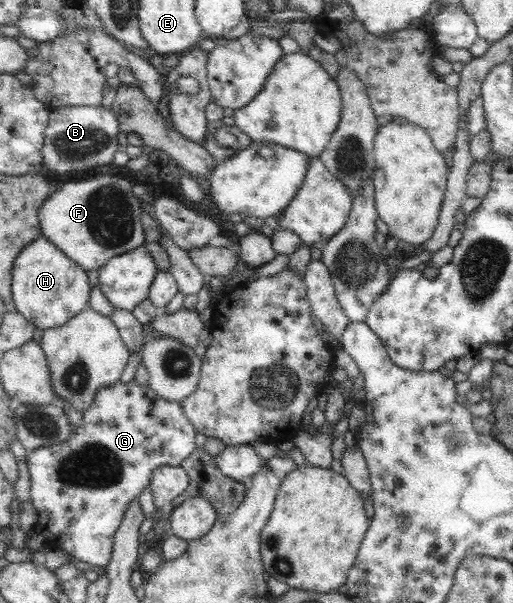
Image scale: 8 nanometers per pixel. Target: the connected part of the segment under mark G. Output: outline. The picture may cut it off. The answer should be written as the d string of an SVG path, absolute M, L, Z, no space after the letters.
M133 380L129 383L120 381L117 385L102 389L101 392L98 393L94 405L86 412L81 427L79 430L75 430L68 442L64 442L54 447L42 447L28 451L27 461L30 467L31 481L33 484L32 502L40 516L38 527L36 527L32 533L44 534L49 540L49 545L53 545L55 548L64 547L68 550L70 555L76 557L80 561L88 562L94 566L102 566L107 570L114 557L117 532L125 521L128 509L131 509L130 505L134 501L138 501L138 498L142 496L142 492L151 486L153 476L161 466L183 466L184 461L193 456L196 450L200 448L198 447L198 444L196 444L196 436L198 436L197 427L194 426L193 420L186 415L186 410L183 404L180 402L172 402L171 400L164 398L152 387L142 386L141 384L138 384L136 380Z

